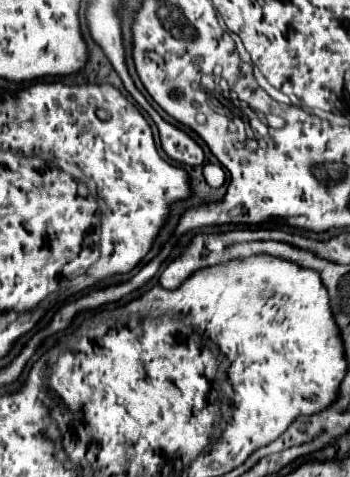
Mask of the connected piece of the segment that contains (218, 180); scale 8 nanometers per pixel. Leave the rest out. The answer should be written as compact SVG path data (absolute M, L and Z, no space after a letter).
M211 163L204 165L203 174L211 187L219 188L225 182L225 172L220 165Z

